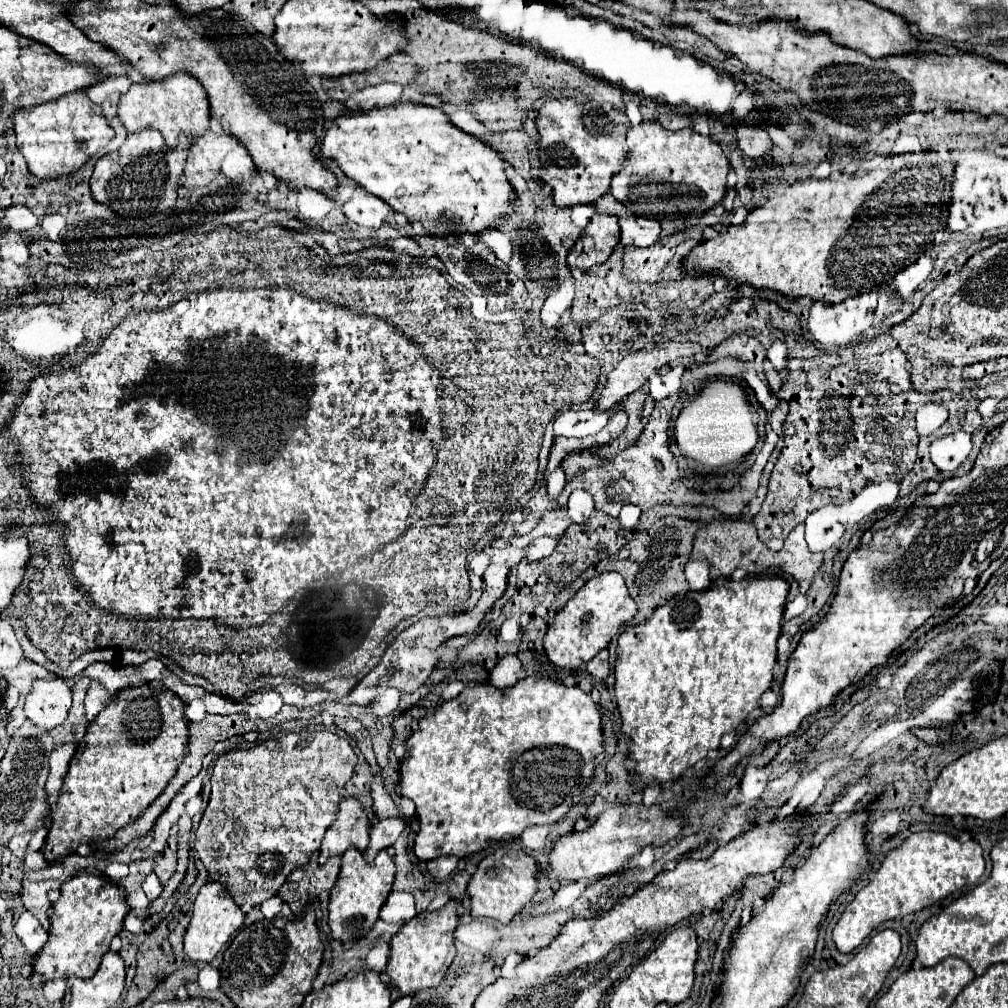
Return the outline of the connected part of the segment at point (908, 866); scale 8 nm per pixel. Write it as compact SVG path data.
M914 832L904 840L902 846L886 854L874 880L868 886L864 886L856 894L856 898L846 906L832 934L834 944L840 952L852 952L870 936L870 932L878 924L914 914L950 896L956 890L976 886L982 874L984 858L978 842L968 840L962 844L946 832Z

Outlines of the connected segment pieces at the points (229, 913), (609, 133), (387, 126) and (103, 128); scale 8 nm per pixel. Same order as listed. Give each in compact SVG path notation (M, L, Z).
M218 882L204 884L196 896L192 920L190 920L186 934L184 934L186 956L194 962L212 962L216 958L216 954L220 952L220 948L242 926L242 922L244 922L244 912L238 906L234 906L234 900L226 892L226 888L220 886Z
M574 98L546 100L536 118L540 132L538 156L542 162L540 178L552 188L552 196L558 208L576 204L594 204L610 190L610 180L620 172L626 160L626 132L630 120L624 112L582 112L582 104Z
M404 102L388 108L374 108L370 112L340 116L330 124L324 136L322 154L334 158L342 172L358 186L382 198L394 212L404 214L408 222L420 222L424 230L434 236L462 236L496 230L502 220L514 212L514 188L506 174L506 162L482 140L456 128L440 108Z
M82 90L34 108L18 110L14 114L14 132L18 150L26 158L30 174L44 180L80 170L114 138L114 130L108 126L102 108L94 104Z

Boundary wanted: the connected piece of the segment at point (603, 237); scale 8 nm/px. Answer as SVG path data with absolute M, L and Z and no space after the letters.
M594 214L584 234L572 246L568 254L568 268L588 270L592 266L604 264L614 246L620 242L620 226L616 216L608 214Z

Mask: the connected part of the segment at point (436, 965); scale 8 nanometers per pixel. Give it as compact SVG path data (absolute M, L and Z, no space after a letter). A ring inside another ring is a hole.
M450 900L444 908L434 912L420 912L410 922L406 922L390 940L390 958L386 972L390 976L390 984L400 992L400 996L416 994L426 988L438 986L442 982L450 962L456 956L454 948L454 928L458 924L456 902Z

